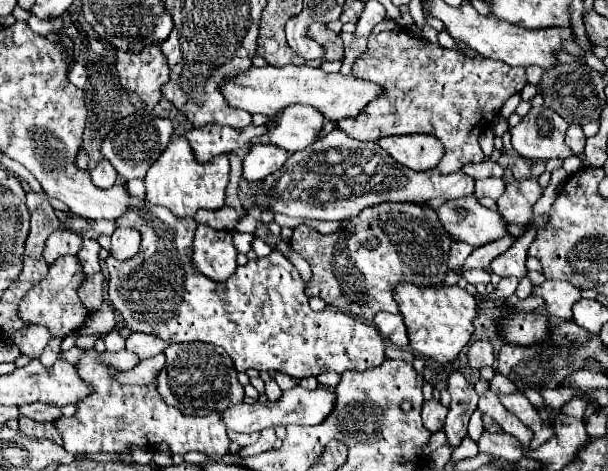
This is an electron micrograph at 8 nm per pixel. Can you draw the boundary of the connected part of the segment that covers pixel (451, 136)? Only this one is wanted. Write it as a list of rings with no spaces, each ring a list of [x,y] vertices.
[[[383,31],[367,37],[367,51],[353,63],[351,73],[359,79],[383,87],[383,95],[373,99],[357,117],[337,121],[337,129],[359,141],[377,141],[389,135],[429,133],[445,145],[445,155],[437,169],[441,173],[461,171],[465,163],[485,159],[477,139],[499,113],[503,103],[527,85],[525,69],[501,65],[483,57],[471,59],[457,49],[443,49],[407,31]]]

